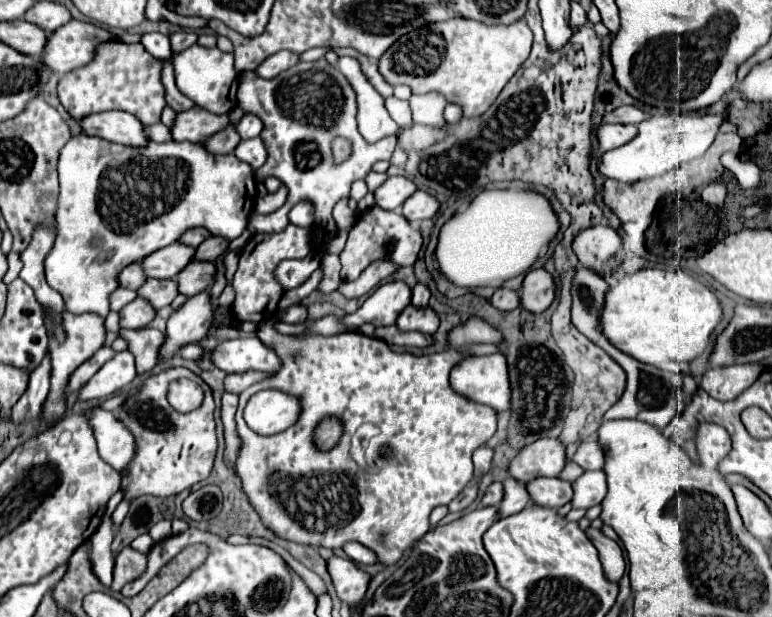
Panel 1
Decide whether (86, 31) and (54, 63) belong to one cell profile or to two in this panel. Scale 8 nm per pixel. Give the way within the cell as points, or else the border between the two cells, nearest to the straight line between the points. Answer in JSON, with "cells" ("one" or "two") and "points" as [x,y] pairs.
{"cells":"one","points":[[71,49]]}

